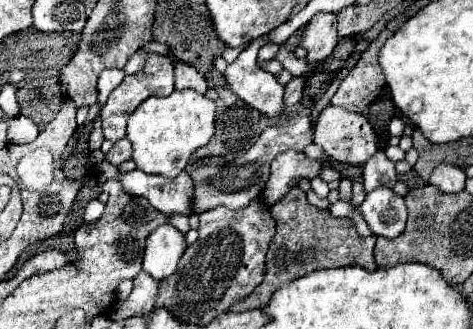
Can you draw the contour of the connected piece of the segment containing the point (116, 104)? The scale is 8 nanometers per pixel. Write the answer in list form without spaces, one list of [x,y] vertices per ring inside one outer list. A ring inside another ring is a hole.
[[[152,53],[148,57],[146,67],[144,67],[142,73],[138,73],[136,77],[134,75],[126,75],[124,81],[122,81],[122,85],[118,85],[112,91],[112,95],[110,95],[106,107],[102,109],[102,115],[100,115],[104,137],[110,139],[110,141],[114,141],[114,143],[120,141],[122,137],[126,137],[126,121],[134,113],[134,109],[142,101],[146,101],[150,95],[170,95],[172,91],[174,91],[174,65],[172,65],[172,59]]]

